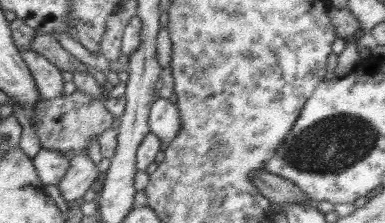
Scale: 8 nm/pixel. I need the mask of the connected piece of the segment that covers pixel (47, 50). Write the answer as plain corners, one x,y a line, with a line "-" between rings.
38,33
33,37
31,47
33,51
44,55
53,65
61,71
87,71
85,64
71,55
59,44
53,35

